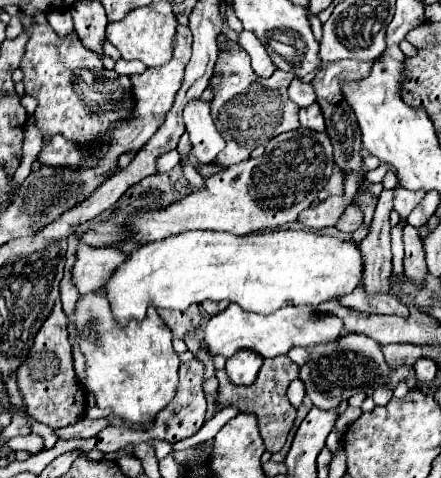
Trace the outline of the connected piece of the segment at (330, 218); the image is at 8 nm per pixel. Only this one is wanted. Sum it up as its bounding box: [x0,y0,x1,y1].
[298,171,362,231]

